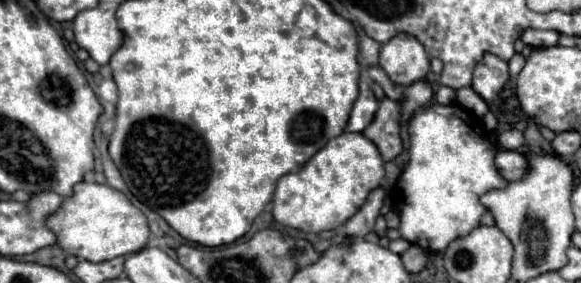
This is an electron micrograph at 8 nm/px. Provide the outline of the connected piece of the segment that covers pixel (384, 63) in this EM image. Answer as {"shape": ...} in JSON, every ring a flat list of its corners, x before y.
{"shape":[[400,33,382,45,378,65,396,85,402,87,424,79,430,71,430,59,422,43,408,33]]}

